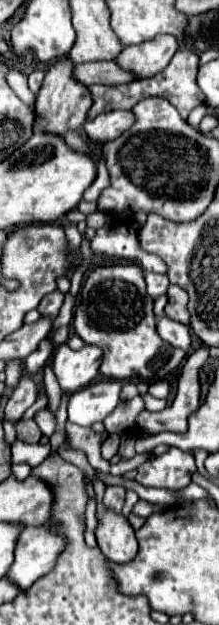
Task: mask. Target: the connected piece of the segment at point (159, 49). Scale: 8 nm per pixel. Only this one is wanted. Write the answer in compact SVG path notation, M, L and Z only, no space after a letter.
M160 35L150 41L124 47L114 61L120 63L120 69L136 73L136 79L148 79L168 67L178 47L180 45L172 35Z

